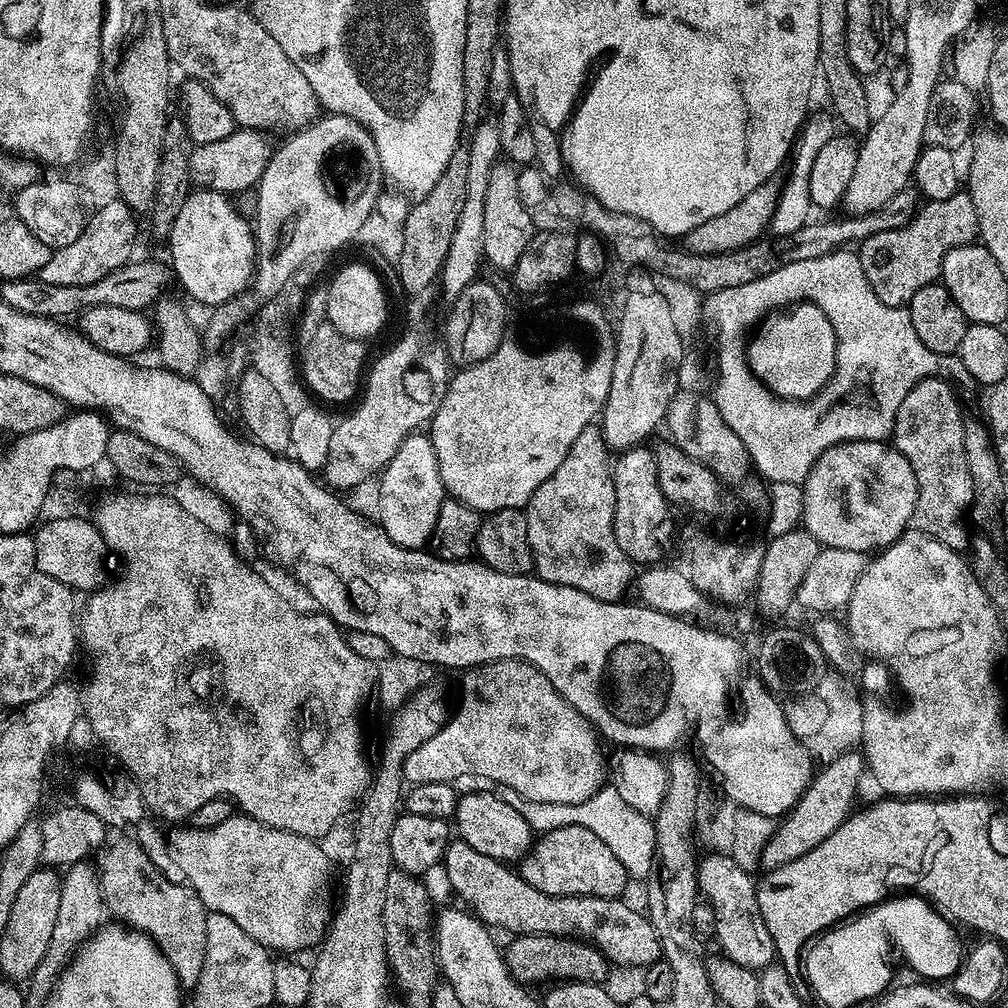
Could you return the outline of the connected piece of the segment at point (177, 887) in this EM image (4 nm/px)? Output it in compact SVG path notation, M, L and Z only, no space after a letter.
M128 838L120 848L103 849L99 857L100 894L105 909L127 927L144 932L160 947L180 984L195 989L206 958L206 918L209 911L186 884L171 884L152 865L150 858L135 839Z

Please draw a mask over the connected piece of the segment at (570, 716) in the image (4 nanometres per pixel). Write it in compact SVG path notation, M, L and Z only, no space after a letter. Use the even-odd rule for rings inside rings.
M497 660L495 664L481 664L478 668L465 671L463 673L464 681L460 684L460 705L455 705L454 711L449 715L444 728L430 738L428 748L424 748L424 756L416 756L416 760L424 760L428 768L416 768L420 776L416 776L416 785L429 784L430 782L456 782L458 778L472 776L494 782L496 786L509 786L516 793L528 801L534 802L556 802L558 805L574 805L578 802L584 802L586 798L592 797L597 790L603 787L606 780L606 760L600 757L600 744L598 733L595 728L578 710L574 710L569 703L554 690L552 683L535 668L533 664L527 664L524 660Z

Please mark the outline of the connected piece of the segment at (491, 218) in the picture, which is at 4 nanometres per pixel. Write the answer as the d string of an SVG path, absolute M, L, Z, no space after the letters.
M498 162L490 170L486 182L486 202L482 214L482 246L484 260L496 268L510 270L522 258L526 246L530 246L533 236L538 231L538 225L532 221L533 213L522 202L518 195L517 169L508 162Z

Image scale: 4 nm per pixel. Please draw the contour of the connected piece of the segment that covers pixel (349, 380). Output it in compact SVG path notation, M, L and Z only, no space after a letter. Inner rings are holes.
M322 320L313 328L302 352L300 350L300 374L307 389L330 404L348 402L355 394L357 397L364 374L365 348L363 341L342 335L332 324Z

